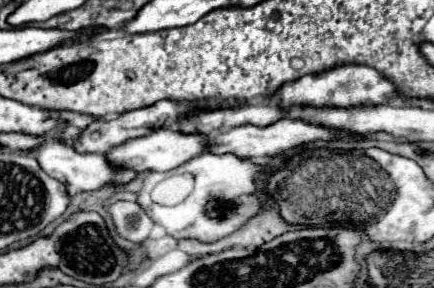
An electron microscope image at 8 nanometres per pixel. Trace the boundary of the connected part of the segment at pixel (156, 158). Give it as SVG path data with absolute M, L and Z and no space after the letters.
M160 128L150 132L148 136L140 136L134 140L128 140L122 146L112 148L106 158L112 160L118 166L124 168L132 168L136 172L144 172L144 170L154 170L154 172L166 172L166 170L174 170L180 164L200 156L208 152L208 136L184 136L184 132L176 132L172 128Z

